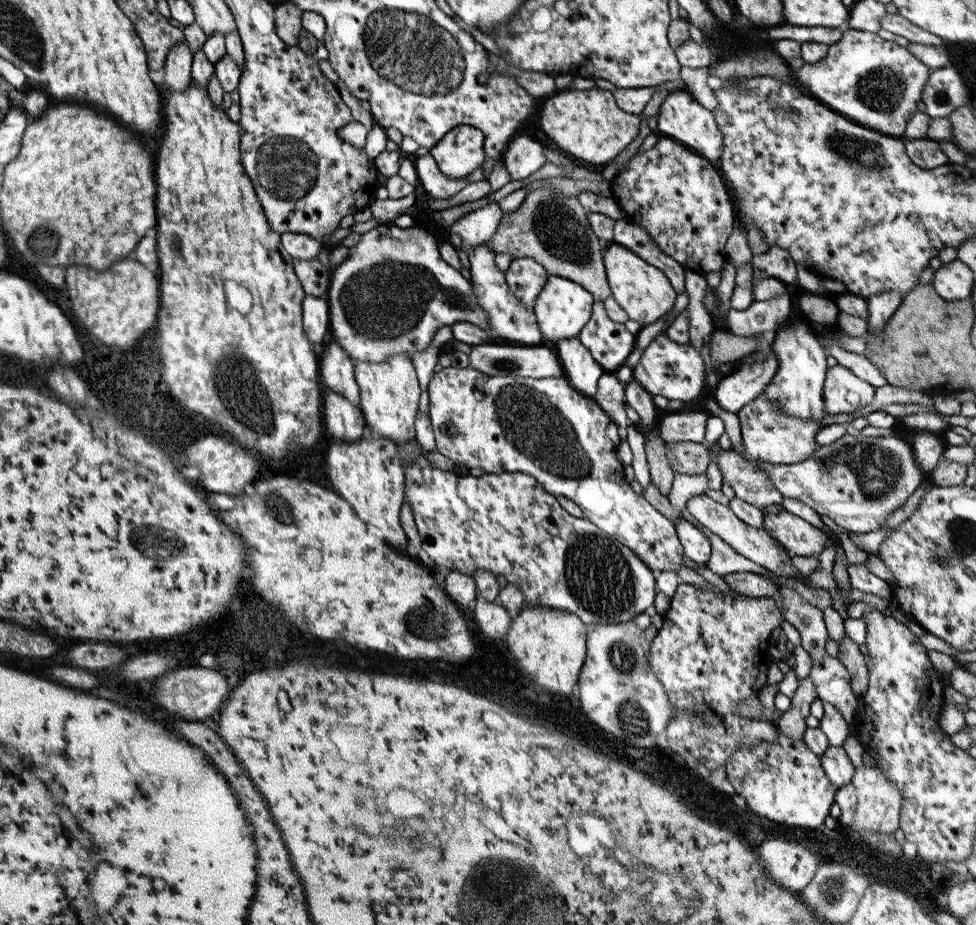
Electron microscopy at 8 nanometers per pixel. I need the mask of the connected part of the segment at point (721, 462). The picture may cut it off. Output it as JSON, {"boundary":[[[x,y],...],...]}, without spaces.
{"boundary":[[[721,448],[718,455],[718,468],[721,470],[726,482],[734,490],[736,497],[744,502],[752,504],[752,506],[758,507],[760,510],[770,504],[781,504],[783,494],[772,484],[769,479],[769,474],[752,461],[747,461],[737,448],[732,448],[728,451]]]}

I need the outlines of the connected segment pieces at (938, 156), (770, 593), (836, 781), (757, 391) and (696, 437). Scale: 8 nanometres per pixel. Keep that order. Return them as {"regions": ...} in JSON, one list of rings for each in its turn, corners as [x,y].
{"regions":[[[[902,137],[900,140],[906,147],[909,159],[922,169],[934,169],[950,162],[938,146],[938,142],[932,139],[912,140],[912,138]]],[[[732,572],[722,575],[722,579],[736,593],[752,598],[773,598],[777,591],[774,581],[763,574]]],[[[828,745],[826,752],[821,754],[820,760],[820,766],[825,770],[826,776],[836,789],[851,782],[855,767],[850,762],[842,745]]],[[[773,351],[766,361],[740,365],[734,372],[720,377],[714,396],[716,402],[722,410],[737,413],[743,406],[763,395],[776,369],[777,358]]],[[[688,411],[688,413],[675,412],[659,420],[657,431],[665,442],[667,449],[673,442],[698,442],[704,443],[706,432],[706,419],[708,412]]]]}

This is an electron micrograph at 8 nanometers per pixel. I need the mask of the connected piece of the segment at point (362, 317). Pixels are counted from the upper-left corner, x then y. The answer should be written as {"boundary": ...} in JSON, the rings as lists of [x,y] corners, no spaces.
{"boundary":[[[382,223],[363,233],[350,249],[347,259],[333,268],[331,283],[326,294],[329,306],[330,337],[354,361],[384,362],[390,355],[423,351],[441,326],[455,322],[471,322],[482,330],[490,331],[488,313],[475,302],[474,290],[459,270],[440,258],[440,245],[444,232],[429,224],[415,224],[400,228],[392,223]]]}

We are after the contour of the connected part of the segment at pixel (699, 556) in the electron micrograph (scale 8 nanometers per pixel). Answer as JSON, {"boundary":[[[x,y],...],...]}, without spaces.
{"boundary":[[[685,518],[678,519],[675,529],[684,554],[698,564],[705,563],[709,559],[711,549],[704,533]]]}

